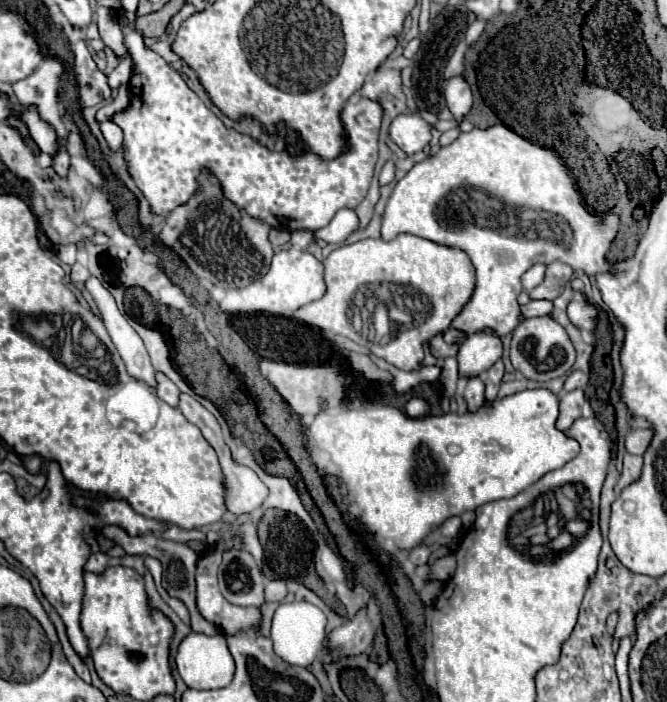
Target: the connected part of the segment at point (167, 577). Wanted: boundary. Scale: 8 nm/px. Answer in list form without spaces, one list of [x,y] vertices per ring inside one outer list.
[[[106,525],[102,527],[102,533],[106,537],[110,537],[112,541],[116,541],[128,555],[152,555],[156,559],[162,561],[164,565],[164,577],[162,577],[162,587],[170,593],[170,597],[176,597],[180,599],[186,609],[190,611],[190,625],[192,625],[192,631],[196,633],[206,633],[206,635],[216,635],[220,633],[216,625],[208,623],[198,611],[196,611],[196,583],[194,583],[194,571],[196,571],[196,561],[198,561],[198,555],[184,543],[176,543],[176,541],[166,541],[162,537],[158,537],[158,533],[148,533],[148,535],[138,535],[138,537],[130,537],[126,535],[126,531],[118,525]]]

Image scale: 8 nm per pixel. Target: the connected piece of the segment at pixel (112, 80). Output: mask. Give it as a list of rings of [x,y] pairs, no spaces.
[[[126,53],[126,55],[120,59],[118,67],[108,75],[108,83],[110,83],[110,87],[112,87],[114,93],[116,93],[116,89],[118,89],[120,85],[128,85],[130,77],[132,77],[132,71],[134,71],[134,61],[132,61],[130,53]]]

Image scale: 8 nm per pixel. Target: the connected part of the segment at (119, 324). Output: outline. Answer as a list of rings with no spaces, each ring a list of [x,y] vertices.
[[[90,277],[86,281],[86,291],[92,295],[94,303],[100,309],[100,317],[114,341],[114,345],[118,347],[120,357],[126,363],[128,373],[134,379],[140,379],[148,385],[156,385],[154,379],[154,367],[150,363],[150,357],[146,353],[144,341],[140,339],[140,335],[132,329],[132,325],[128,323],[128,319],[118,311],[116,301],[112,297],[112,293],[102,285],[102,281],[98,277]]]

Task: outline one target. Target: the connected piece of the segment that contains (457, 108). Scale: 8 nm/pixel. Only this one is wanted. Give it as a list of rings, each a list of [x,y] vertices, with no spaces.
[[[452,75],[450,79],[446,79],[446,87],[444,87],[444,95],[446,95],[446,103],[448,109],[454,113],[456,121],[460,123],[462,117],[470,111],[472,107],[472,91],[468,81],[464,79],[464,75]]]

